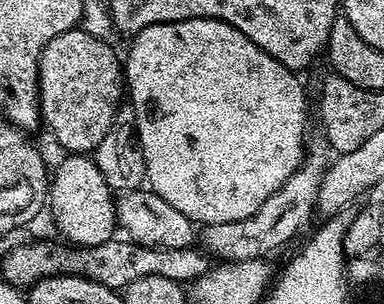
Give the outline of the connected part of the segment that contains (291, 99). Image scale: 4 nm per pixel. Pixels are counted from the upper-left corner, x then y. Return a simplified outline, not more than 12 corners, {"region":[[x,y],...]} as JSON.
{"region":[[220,20],[134,33],[150,191],[249,218],[299,168],[300,77]]}

